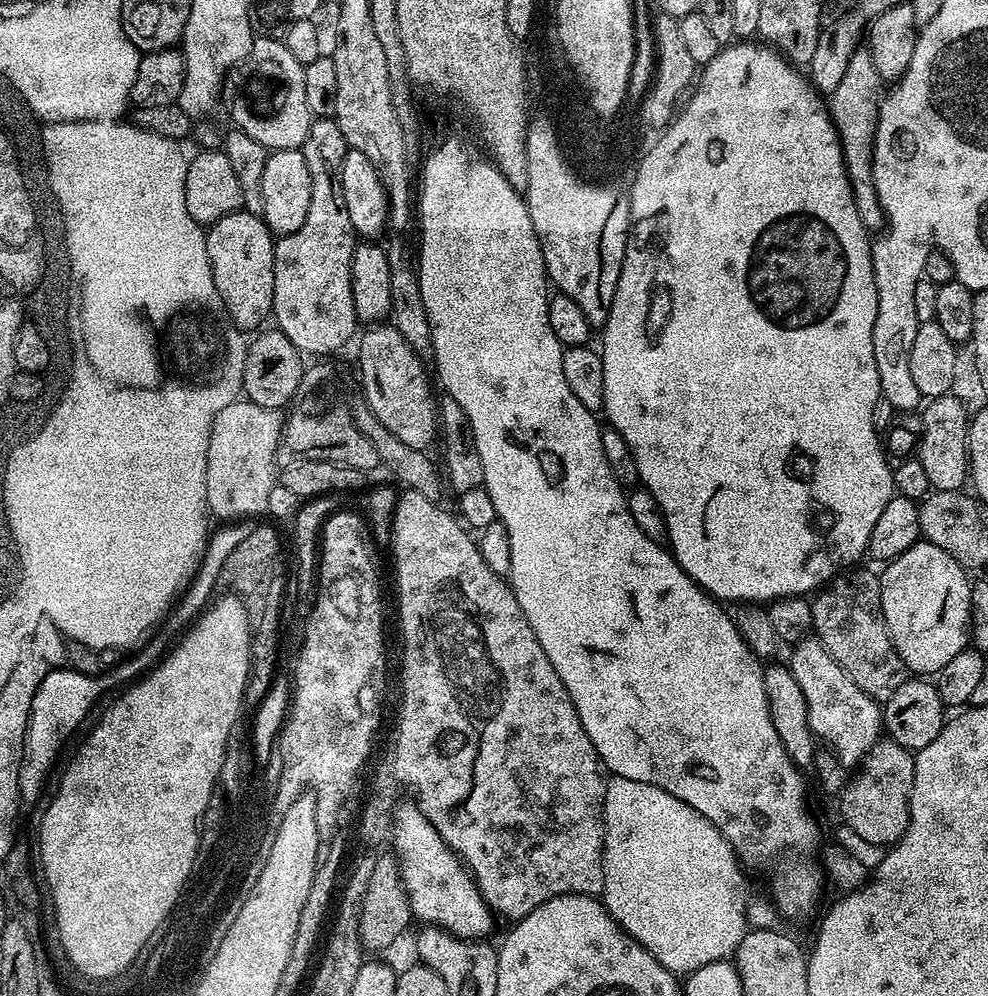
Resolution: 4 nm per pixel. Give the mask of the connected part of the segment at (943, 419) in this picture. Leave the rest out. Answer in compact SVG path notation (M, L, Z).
M955 394L934 397L923 405L920 421L922 434L918 445L918 458L926 470L928 487L938 491L961 491L970 480L968 463L968 425L970 412Z

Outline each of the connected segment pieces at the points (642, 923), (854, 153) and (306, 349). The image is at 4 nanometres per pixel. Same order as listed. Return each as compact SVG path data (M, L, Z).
M612 776L605 783L604 891L602 893L602 903L604 909L611 914L614 922L623 932L627 936L636 939L643 948L650 950L650 954L654 954L654 958L658 958L658 962L662 962L662 966L666 966L666 970L670 970L673 974L687 974L715 960L727 960L735 953L745 932L749 931L750 928L747 920L750 894L748 894L748 880L744 877L743 871L745 872L745 869L742 867L736 851L733 850L732 843L720 833L718 826L714 826L714 822L710 822L710 818L706 818L701 812L694 810L694 806L674 798L674 794L662 790L657 784L638 782L634 778Z
M857 50L850 58L850 62L846 66L846 72L842 74L842 82L838 82L838 90L834 90L830 94L830 111L832 125L836 127L836 133L842 146L846 174L850 178L850 186L854 194L854 206L858 206L858 218L862 218L862 226L872 234L879 233L886 224L884 211L878 202L878 190L874 190L874 138L878 130L881 99L882 81L878 70L874 70L874 62L866 50Z
M313 119L302 149L312 183L310 210L306 210L306 222L302 222L298 230L275 241L272 303L275 327L308 358L328 358L352 335L357 335L350 266L358 237L350 222L350 213L346 211L340 181L342 162L348 150L346 138L342 138L335 119Z

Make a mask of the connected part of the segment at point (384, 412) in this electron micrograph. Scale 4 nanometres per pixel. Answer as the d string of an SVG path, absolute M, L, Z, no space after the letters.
M377 322L363 332L359 337L363 403L394 438L406 442L406 446L414 446L414 450L431 449L438 436L438 404L434 396L432 400L432 388L424 373L425 361L390 322Z

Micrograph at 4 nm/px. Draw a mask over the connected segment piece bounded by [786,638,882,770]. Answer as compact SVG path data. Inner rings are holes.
M805 638L791 649L792 657L786 660L789 670L798 681L806 698L808 725L817 741L838 758L844 768L855 769L873 746L882 739L882 708L869 698L834 662L834 658L815 638Z

